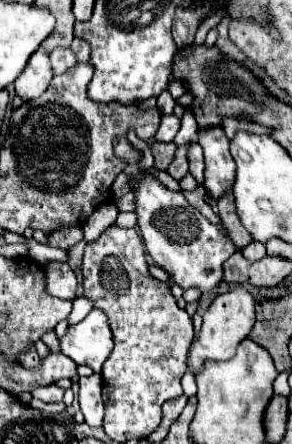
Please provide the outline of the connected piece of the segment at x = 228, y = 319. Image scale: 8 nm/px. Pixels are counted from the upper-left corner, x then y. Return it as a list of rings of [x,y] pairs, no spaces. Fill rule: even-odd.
[[[236,286],[234,290],[216,296],[216,300],[210,304],[210,308],[204,314],[200,338],[192,344],[190,354],[188,354],[190,370],[194,374],[202,368],[204,360],[228,360],[230,356],[234,356],[238,342],[248,336],[248,332],[252,330],[252,326],[256,322],[254,308],[256,308],[254,296],[246,288],[242,288],[242,286]]]

